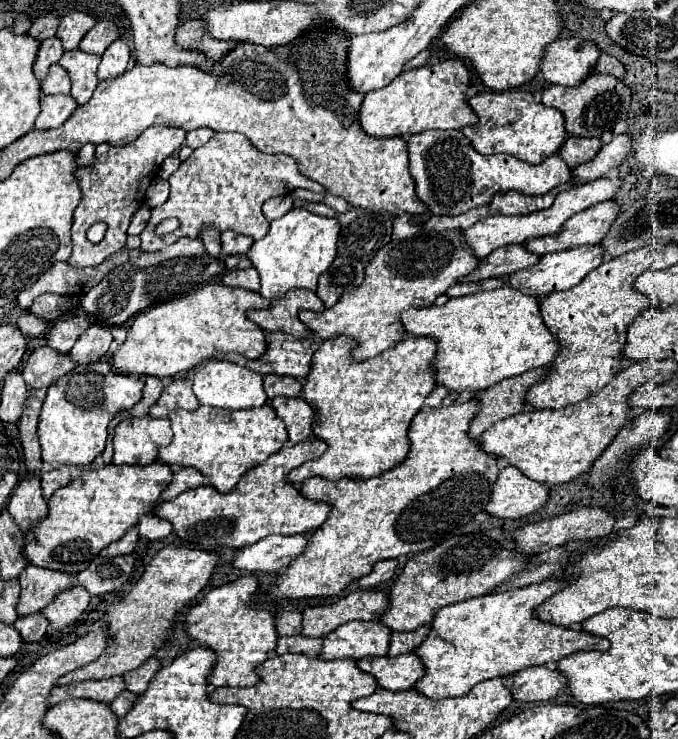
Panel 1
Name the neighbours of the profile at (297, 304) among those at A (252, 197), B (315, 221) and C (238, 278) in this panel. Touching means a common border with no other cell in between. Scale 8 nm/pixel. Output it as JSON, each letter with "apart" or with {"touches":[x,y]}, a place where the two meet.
{"A":"apart","B":{"touches":[293,289]},"C":"apart"}

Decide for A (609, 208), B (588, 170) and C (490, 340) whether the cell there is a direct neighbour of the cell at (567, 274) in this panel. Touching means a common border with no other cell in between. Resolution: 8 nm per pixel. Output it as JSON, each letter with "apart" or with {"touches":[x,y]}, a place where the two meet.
{"A":{"touches":[568,249]},"B":"apart","C":{"touches":[521,291]}}

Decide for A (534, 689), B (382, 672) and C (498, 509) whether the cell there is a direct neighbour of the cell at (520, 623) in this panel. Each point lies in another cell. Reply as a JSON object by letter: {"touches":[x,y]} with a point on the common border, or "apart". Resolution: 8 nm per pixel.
{"A":{"touches":[530,667]},"B":{"touches":[421,665]},"C":"apart"}

